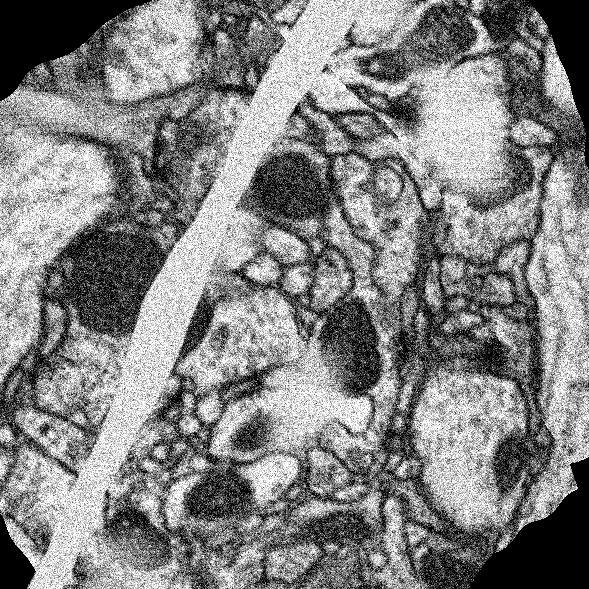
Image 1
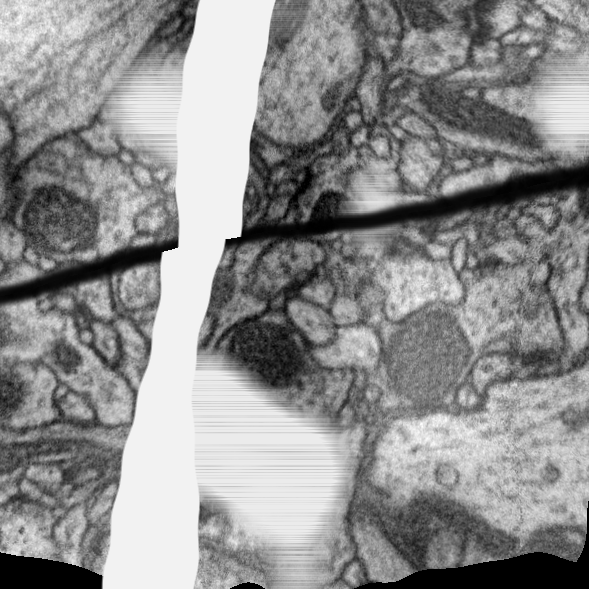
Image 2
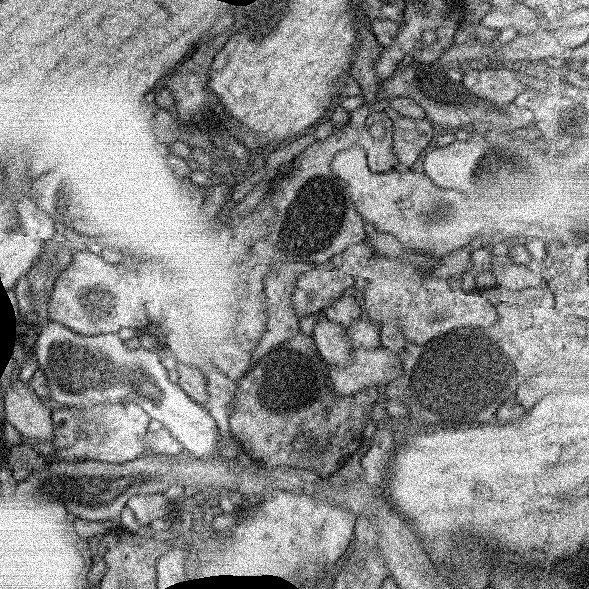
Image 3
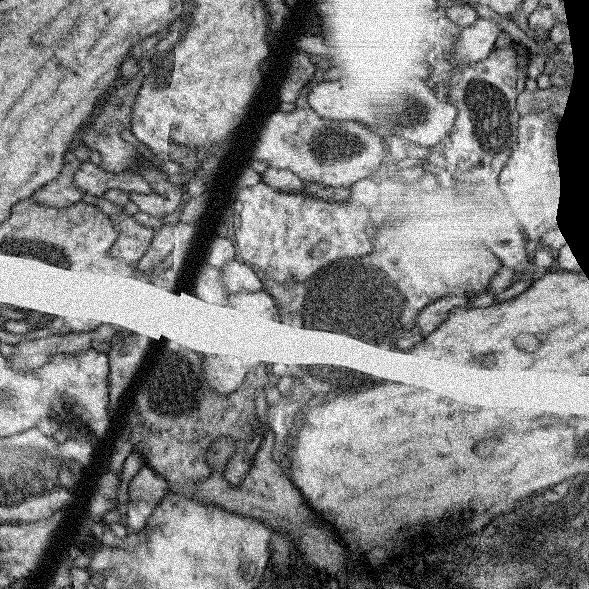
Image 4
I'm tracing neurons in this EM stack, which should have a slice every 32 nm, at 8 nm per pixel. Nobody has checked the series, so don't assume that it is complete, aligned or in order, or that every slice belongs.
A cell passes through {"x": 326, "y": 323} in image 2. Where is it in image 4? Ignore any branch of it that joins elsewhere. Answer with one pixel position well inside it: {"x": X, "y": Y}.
{"x": 207, "y": 281}

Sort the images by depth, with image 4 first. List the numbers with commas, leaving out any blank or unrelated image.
4, 1, 3, 2

